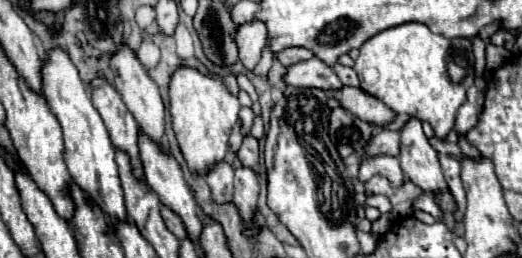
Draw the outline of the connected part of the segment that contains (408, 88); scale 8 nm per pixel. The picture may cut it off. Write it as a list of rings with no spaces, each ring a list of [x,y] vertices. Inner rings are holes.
[[[403,23],[363,43],[353,69],[359,75],[363,91],[383,101],[397,115],[413,115],[427,121],[437,137],[445,137],[455,125],[457,109],[467,101],[467,89],[473,85],[473,61],[469,39],[447,39],[431,33],[423,23]],[[451,61],[465,69],[465,77],[459,83],[453,83],[449,77],[447,65]]]

